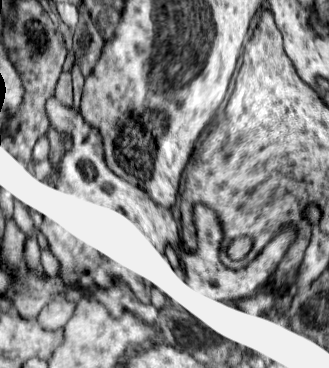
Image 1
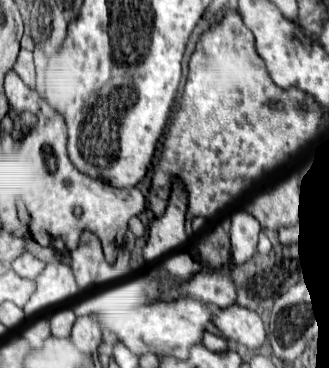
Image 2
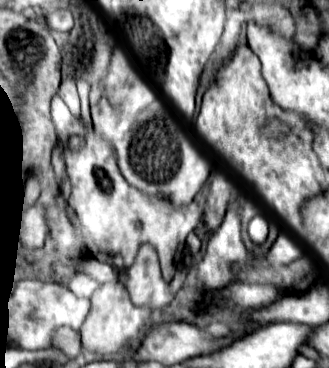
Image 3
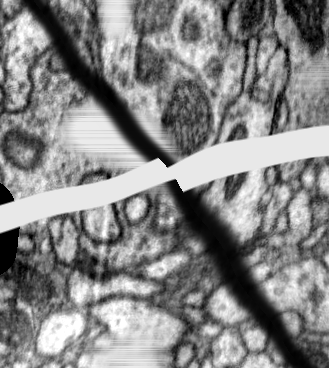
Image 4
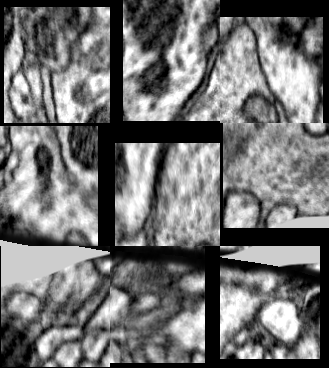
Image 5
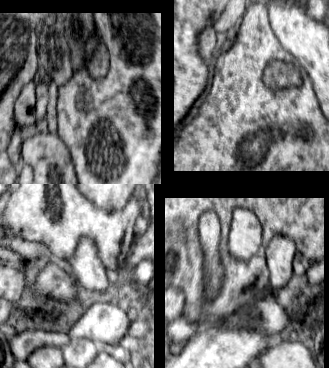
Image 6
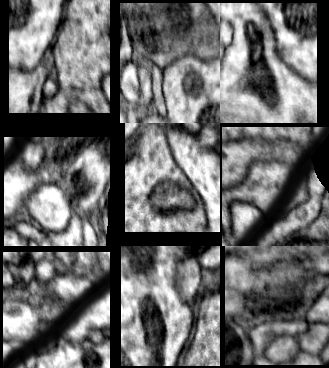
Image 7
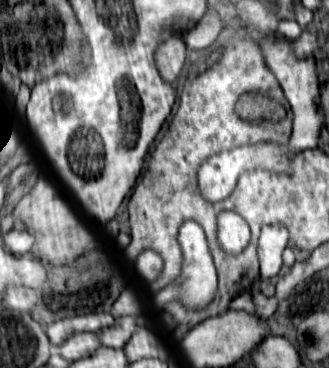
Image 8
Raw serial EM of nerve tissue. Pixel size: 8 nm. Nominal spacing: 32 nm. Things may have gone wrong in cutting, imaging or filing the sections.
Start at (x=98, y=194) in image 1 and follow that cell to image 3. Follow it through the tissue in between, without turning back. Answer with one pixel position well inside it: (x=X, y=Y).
(x=117, y=219)

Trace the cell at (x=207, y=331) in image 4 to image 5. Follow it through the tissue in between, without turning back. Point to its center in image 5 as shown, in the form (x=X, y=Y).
(x=122, y=336)

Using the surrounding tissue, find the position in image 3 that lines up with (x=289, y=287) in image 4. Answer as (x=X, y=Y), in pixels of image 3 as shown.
(x=54, y=304)

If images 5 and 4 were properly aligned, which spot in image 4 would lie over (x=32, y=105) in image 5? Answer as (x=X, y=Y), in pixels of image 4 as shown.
(x=267, y=79)

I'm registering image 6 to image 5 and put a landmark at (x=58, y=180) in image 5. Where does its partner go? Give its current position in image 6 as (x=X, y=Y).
(x=67, y=185)

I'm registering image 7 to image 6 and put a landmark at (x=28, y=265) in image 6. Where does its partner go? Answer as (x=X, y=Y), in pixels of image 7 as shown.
(x=262, y=255)

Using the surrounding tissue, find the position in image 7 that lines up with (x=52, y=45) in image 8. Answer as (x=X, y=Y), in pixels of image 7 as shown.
(x=178, y=29)

